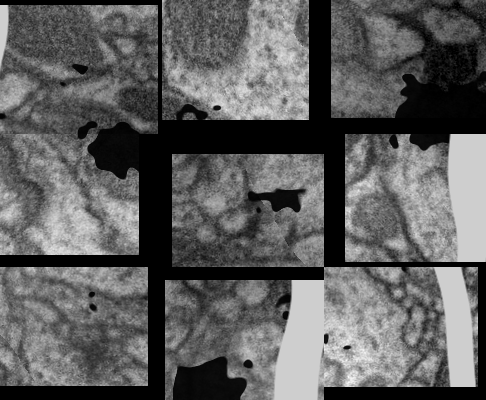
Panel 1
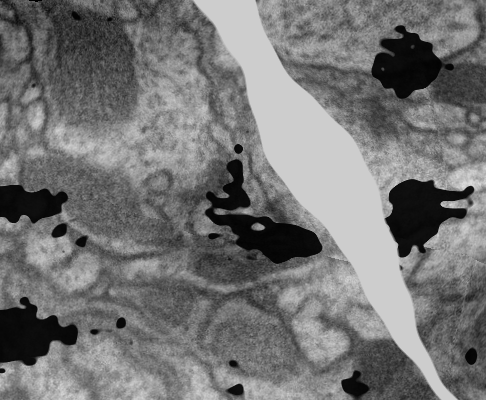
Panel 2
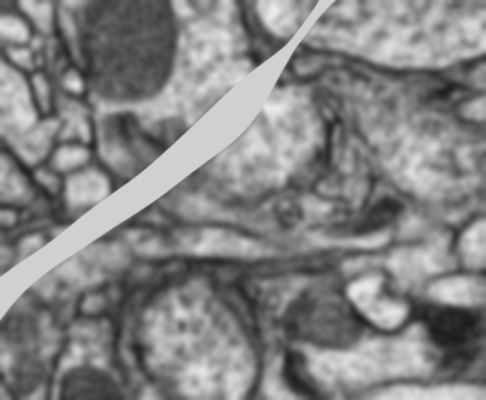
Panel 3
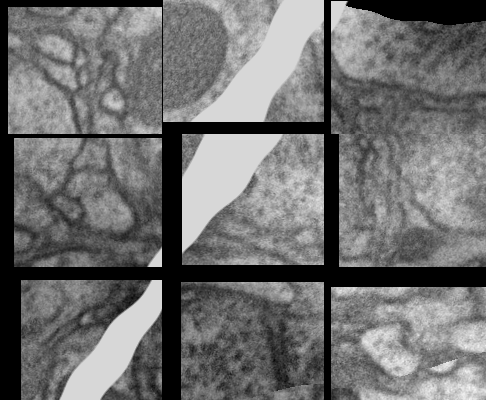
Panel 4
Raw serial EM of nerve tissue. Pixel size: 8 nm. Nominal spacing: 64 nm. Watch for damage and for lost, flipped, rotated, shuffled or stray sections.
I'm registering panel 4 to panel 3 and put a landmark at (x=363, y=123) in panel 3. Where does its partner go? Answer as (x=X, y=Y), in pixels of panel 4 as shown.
(x=396, y=154)

